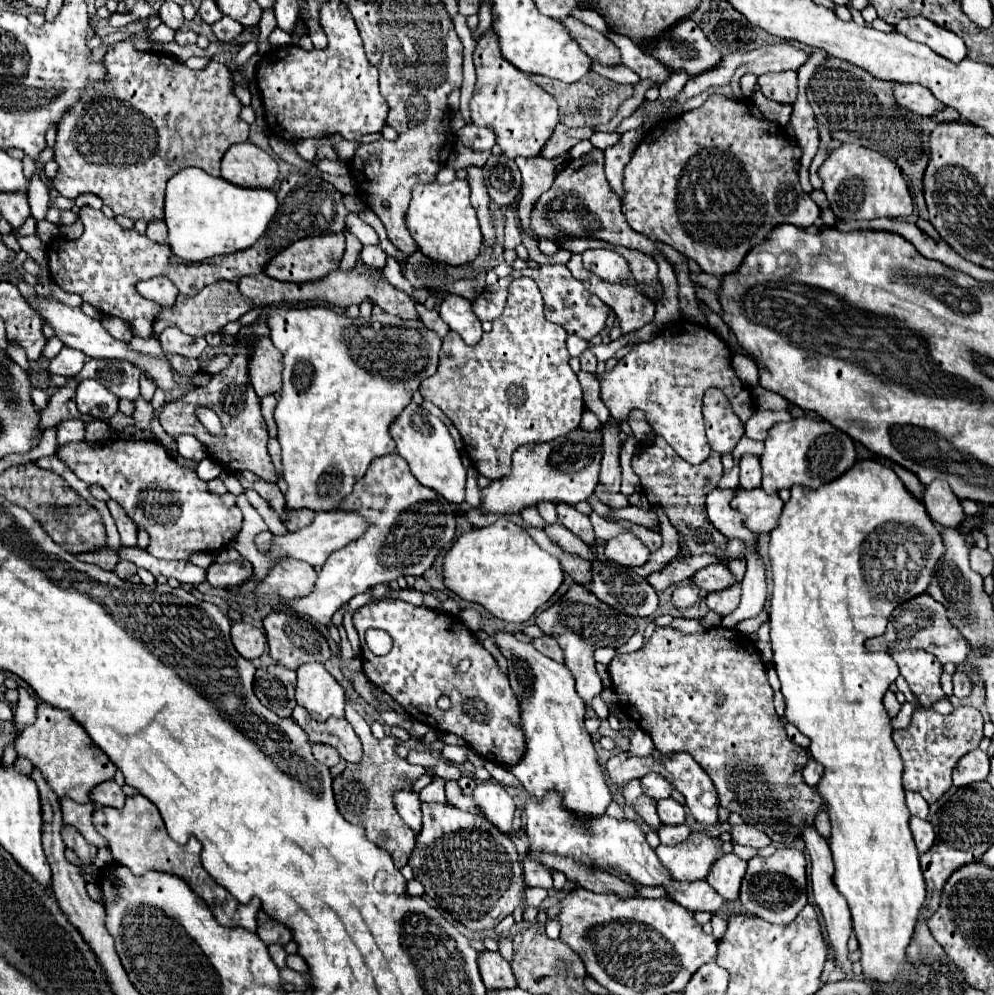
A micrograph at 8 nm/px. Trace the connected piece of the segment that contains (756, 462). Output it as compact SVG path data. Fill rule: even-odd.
M742 455L742 459L740 459L740 487L742 489L756 489L756 487L760 487L760 481L762 481L760 457Z

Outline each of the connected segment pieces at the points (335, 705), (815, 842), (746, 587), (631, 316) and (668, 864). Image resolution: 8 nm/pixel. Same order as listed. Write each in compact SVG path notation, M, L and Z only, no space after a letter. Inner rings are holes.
M306 663L298 667L296 701L312 719L326 721L328 717L344 715L346 697L340 683L320 663Z
M806 825L802 829L802 839L806 843L806 849L810 853L810 861L812 861L812 891L814 891L814 899L822 911L822 917L824 917L824 923L826 923L826 933L828 933L828 939L830 939L830 949L832 949L832 955L834 955L834 961L844 969L844 979L854 979L854 971L852 971L852 963L848 959L848 949L846 949L846 941L852 933L852 921L850 921L850 911L848 911L848 903L846 899L838 893L838 889L834 887L834 881L832 881L832 875L834 875L834 863L830 859L830 847L828 847L828 841L812 827L812 825Z
M750 551L746 559L748 559L748 569L742 581L742 601L738 609L734 609L734 613L726 615L726 617L738 617L736 621L756 617L766 603L766 573L760 555L756 551Z
M572 255L572 259L568 261L568 269L578 281L584 283L584 287L590 293L598 295L608 307L614 309L616 317L620 319L620 327L624 335L634 329L640 329L642 325L654 319L656 303L652 299L642 295L636 287L622 285L622 283L606 283L598 279L594 273L586 271L582 263L582 255Z
M692 833L690 839L678 845L658 845L656 855L660 863L670 871L676 881L698 881L706 879L712 863L716 861L718 841L708 833Z

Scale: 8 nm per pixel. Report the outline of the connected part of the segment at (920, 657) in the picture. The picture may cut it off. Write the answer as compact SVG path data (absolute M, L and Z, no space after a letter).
M912 649L890 651L890 655L898 663L900 675L908 681L912 693L922 705L930 707L934 701L946 697L940 687L942 665L938 659L934 659L934 655Z

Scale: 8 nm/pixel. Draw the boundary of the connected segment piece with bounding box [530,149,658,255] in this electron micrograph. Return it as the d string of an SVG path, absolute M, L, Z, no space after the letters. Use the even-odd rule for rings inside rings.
M592 149L590 155L570 161L554 179L552 187L540 195L540 199L534 203L530 213L530 225L532 231L540 239L558 241L562 237L592 237L606 241L610 245L622 245L636 251L642 251L646 255L654 255L658 249L656 245L638 235L630 229L630 225L624 221L624 215L620 213L620 199L610 189L606 175L604 175L604 163L602 163L602 151Z

